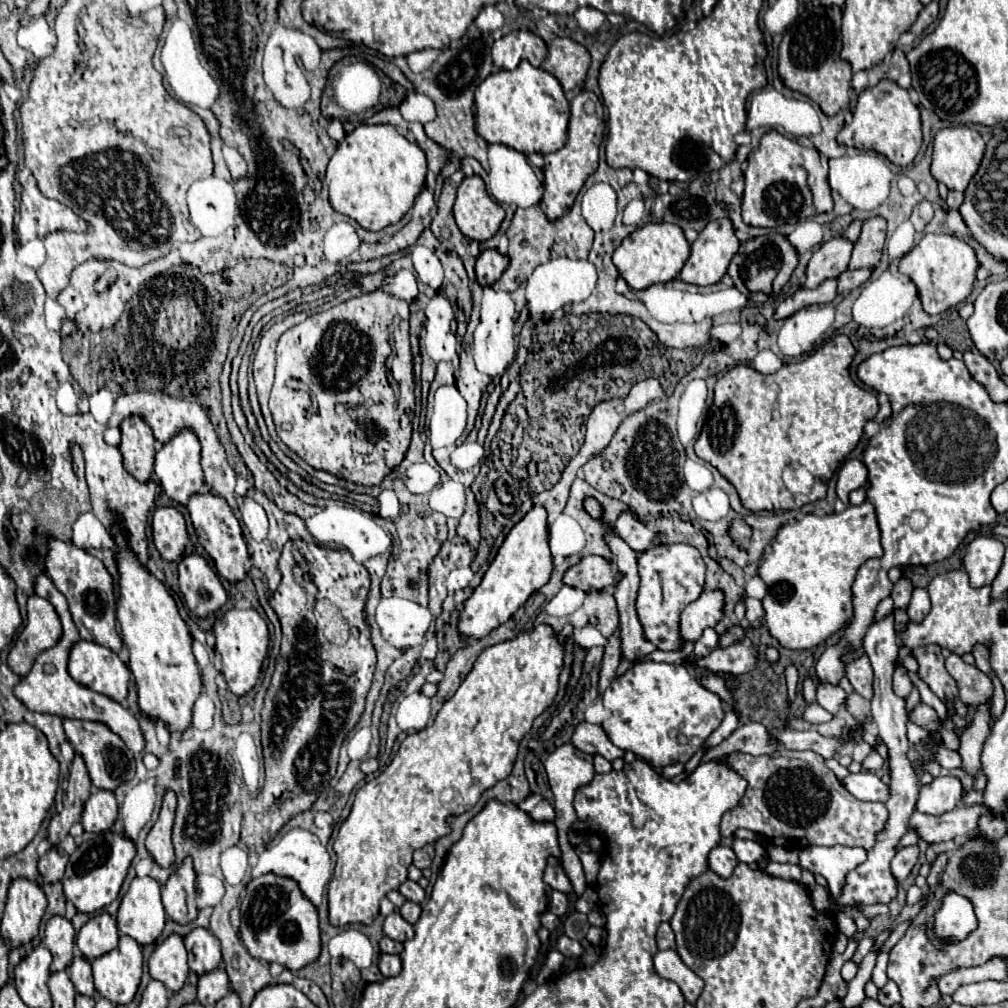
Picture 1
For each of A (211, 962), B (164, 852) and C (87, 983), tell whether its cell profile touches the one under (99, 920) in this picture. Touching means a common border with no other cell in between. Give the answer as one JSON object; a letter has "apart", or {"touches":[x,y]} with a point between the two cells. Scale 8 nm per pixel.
{"A":"apart","B":"apart","C":{"touches":[83,955]}}

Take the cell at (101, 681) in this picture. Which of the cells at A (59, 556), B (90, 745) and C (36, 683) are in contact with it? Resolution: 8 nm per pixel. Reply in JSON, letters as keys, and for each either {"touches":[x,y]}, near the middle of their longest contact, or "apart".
{"A":{"touches":[100,644]},"B":"apart","C":{"touches":[86,684]}}

